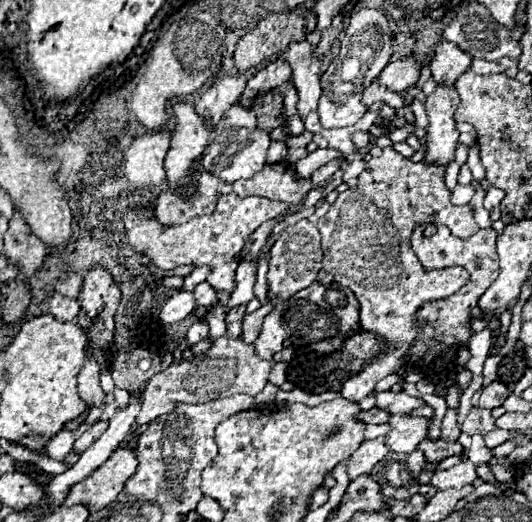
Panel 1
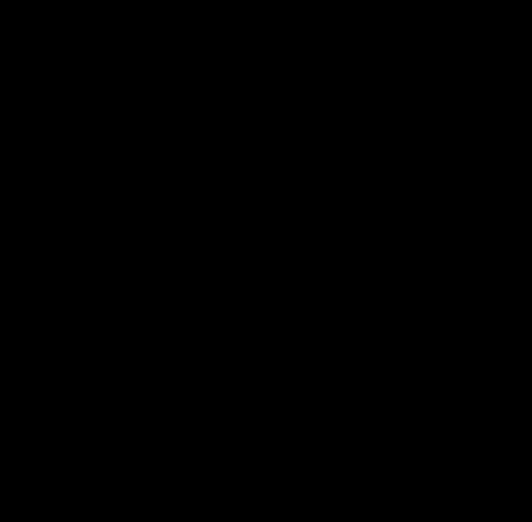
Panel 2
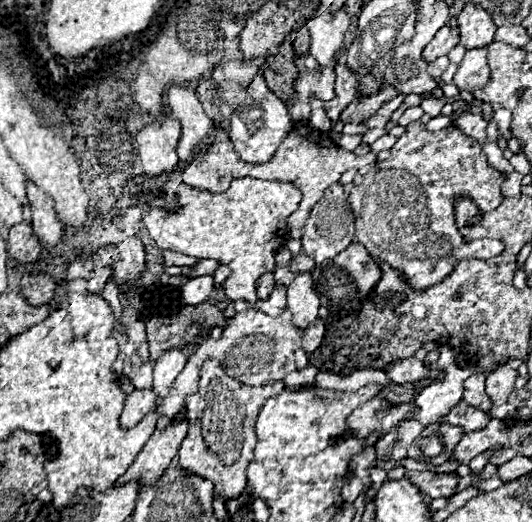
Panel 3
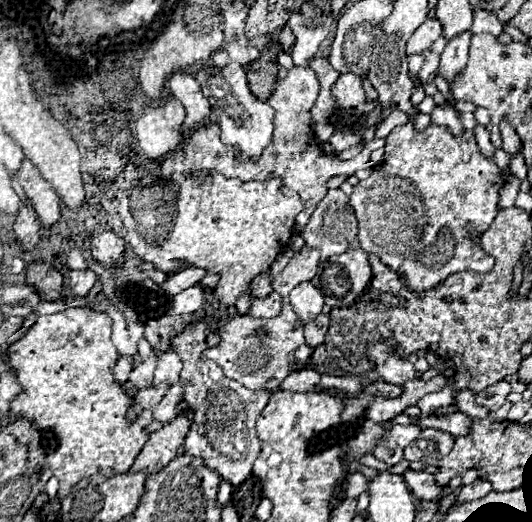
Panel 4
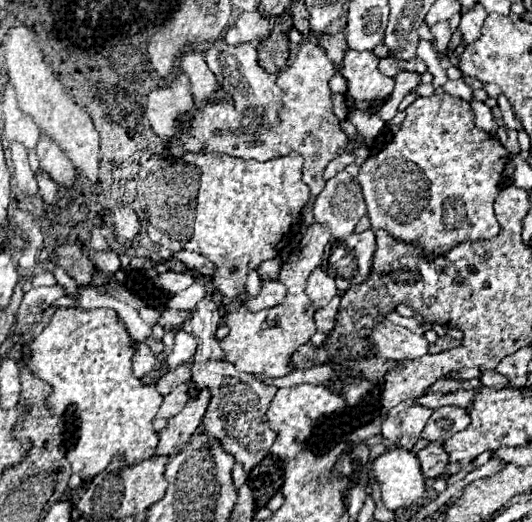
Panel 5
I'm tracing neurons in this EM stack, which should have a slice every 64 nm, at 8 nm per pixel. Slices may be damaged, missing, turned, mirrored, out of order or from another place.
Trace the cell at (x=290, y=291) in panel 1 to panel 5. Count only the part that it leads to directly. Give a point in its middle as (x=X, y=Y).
(x=341, y=206)

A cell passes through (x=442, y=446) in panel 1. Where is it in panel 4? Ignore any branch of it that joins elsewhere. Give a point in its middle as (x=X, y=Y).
(x=458, y=424)

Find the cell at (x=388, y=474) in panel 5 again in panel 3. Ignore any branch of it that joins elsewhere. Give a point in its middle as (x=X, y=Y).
(x=399, y=508)

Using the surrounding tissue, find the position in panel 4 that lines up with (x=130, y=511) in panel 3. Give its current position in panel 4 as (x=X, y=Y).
(x=133, y=507)

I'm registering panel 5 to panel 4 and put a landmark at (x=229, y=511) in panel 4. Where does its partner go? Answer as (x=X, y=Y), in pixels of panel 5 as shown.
(x=243, y=499)

